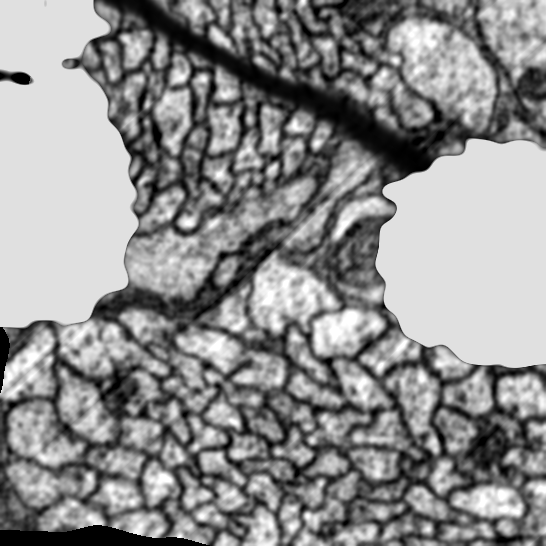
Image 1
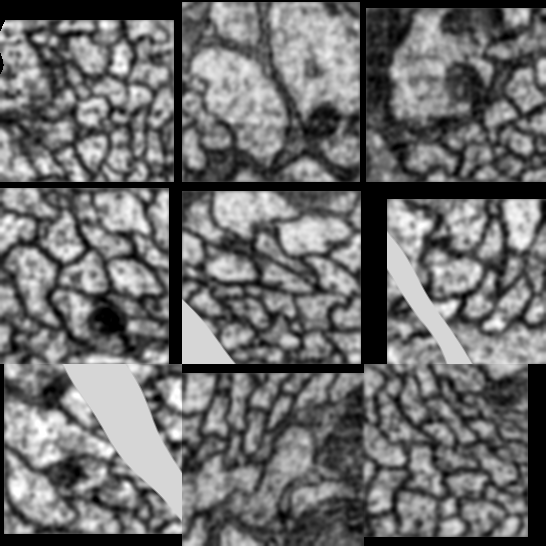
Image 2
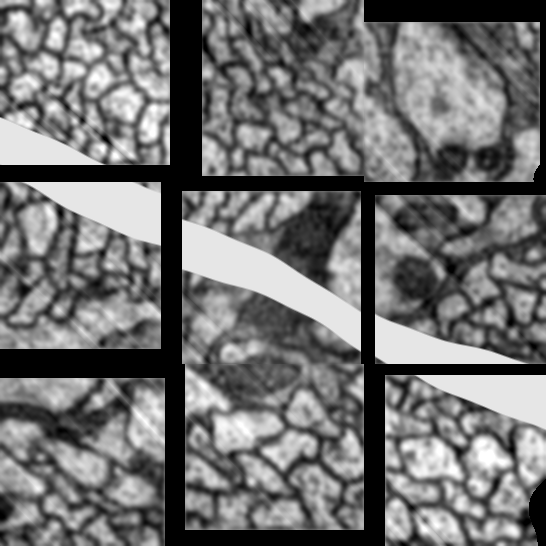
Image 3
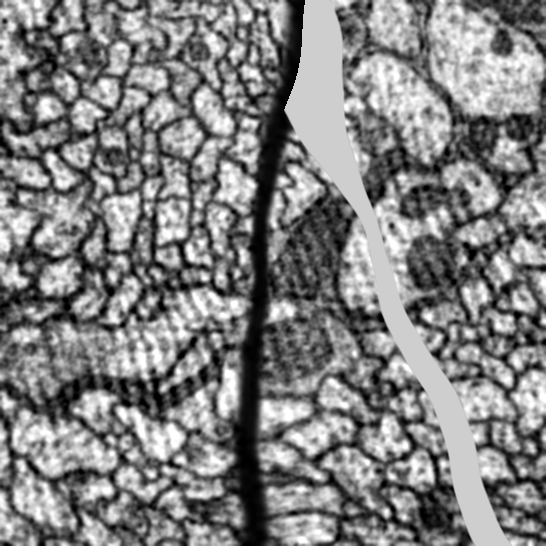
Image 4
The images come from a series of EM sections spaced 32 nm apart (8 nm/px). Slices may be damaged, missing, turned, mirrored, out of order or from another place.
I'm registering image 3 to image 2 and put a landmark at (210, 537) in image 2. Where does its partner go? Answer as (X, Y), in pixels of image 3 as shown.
(123, 392)

